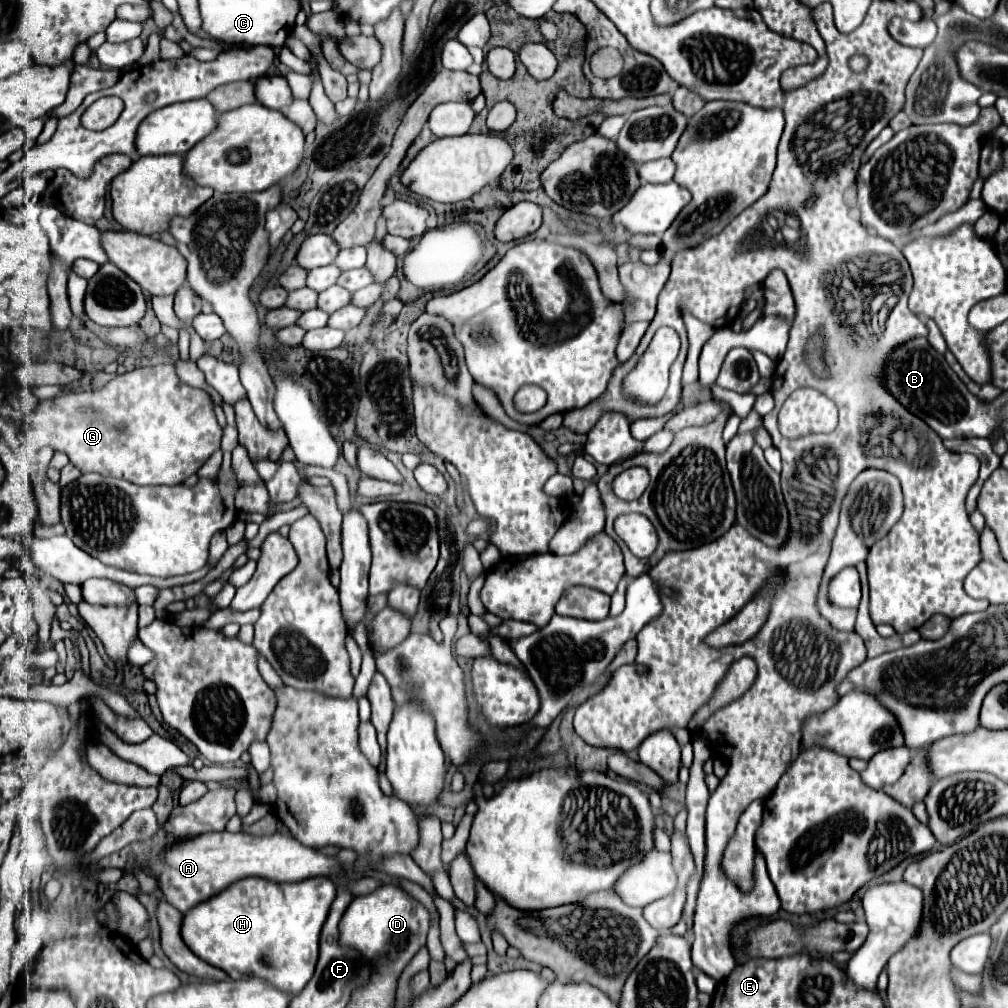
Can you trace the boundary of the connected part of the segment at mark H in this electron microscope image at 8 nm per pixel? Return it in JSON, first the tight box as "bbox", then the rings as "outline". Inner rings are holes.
{"bbox":[182,878,336,994],"outline":[[[242,878],[208,902],[188,910],[182,938],[196,956],[222,968],[232,980],[260,976],[288,994],[298,994],[314,974],[320,954],[320,932],[334,898],[336,884],[330,878],[308,878],[294,884]]]}

